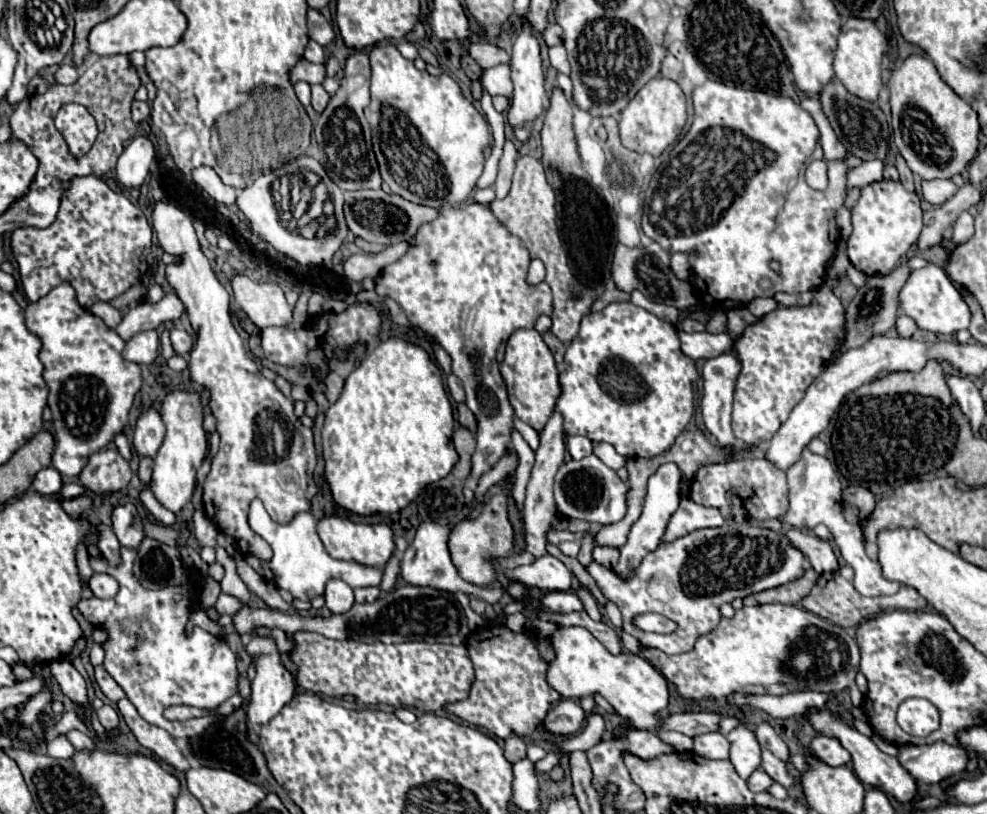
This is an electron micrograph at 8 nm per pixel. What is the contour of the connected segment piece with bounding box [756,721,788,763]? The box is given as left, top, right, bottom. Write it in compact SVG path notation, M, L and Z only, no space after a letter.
M762 721L756 725L756 739L764 749L770 749L776 757L780 757L784 763L788 763L788 747L786 743L776 735L770 723Z

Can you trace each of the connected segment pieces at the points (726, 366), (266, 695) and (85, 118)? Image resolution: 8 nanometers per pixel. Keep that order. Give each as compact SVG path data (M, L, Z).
M728 349L722 355L718 355L714 359L708 359L706 365L704 365L704 371L702 371L704 395L702 395L700 409L702 409L702 415L704 415L706 429L716 437L718 445L722 445L722 447L730 447L736 441L736 437L732 433L732 427L730 427L732 393L734 393L734 385L736 385L736 373L740 373L740 359L736 357L734 349Z
M254 637L248 645L246 651L250 655L254 655L254 663L256 663L256 677L252 681L252 693L250 693L250 701L244 705L244 713L246 713L246 725L248 725L248 739L252 743L258 743L258 733L256 729L260 725L266 725L284 705L288 705L288 701L292 701L292 697L296 695L296 683L294 677L288 669L284 669L280 665L278 659L278 649L274 645L272 639L264 639L264 637Z
M62 105L54 123L64 137L68 151L76 159L84 157L96 141L96 121L92 121L92 115L84 109L84 105Z

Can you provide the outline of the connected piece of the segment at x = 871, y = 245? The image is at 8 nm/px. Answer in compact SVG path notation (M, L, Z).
M878 181L866 185L862 187L858 205L852 209L852 235L848 239L848 259L856 269L860 269L866 275L890 273L900 263L900 257L918 241L920 231L922 231L922 207L916 193L906 191L900 181Z

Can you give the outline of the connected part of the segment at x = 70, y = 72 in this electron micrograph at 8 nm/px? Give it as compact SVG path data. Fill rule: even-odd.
M60 65L60 69L56 71L56 83L62 83L62 85L72 85L78 81L78 77L80 77L78 69L70 65Z

